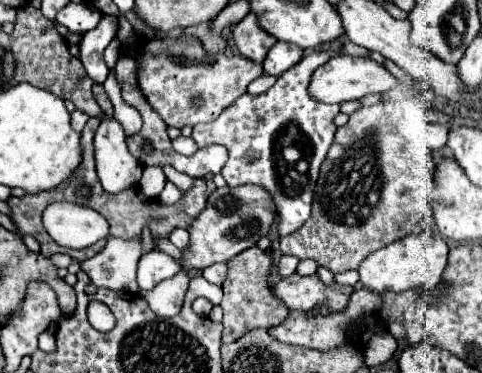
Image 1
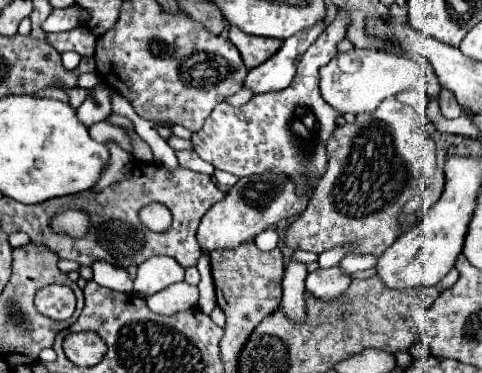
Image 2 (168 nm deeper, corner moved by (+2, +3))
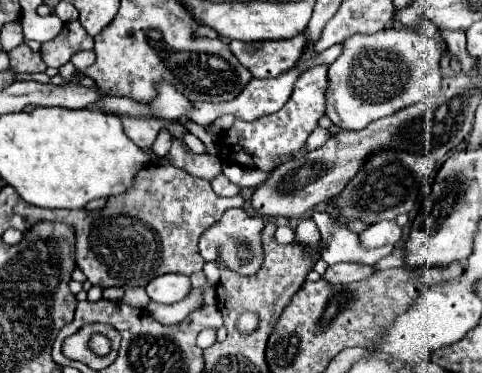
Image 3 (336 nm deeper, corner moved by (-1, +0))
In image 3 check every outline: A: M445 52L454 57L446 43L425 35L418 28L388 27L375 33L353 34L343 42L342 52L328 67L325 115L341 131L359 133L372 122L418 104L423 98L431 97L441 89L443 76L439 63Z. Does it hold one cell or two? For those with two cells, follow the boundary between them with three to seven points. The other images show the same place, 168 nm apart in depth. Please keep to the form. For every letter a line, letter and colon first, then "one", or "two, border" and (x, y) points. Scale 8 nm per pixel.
A: one

